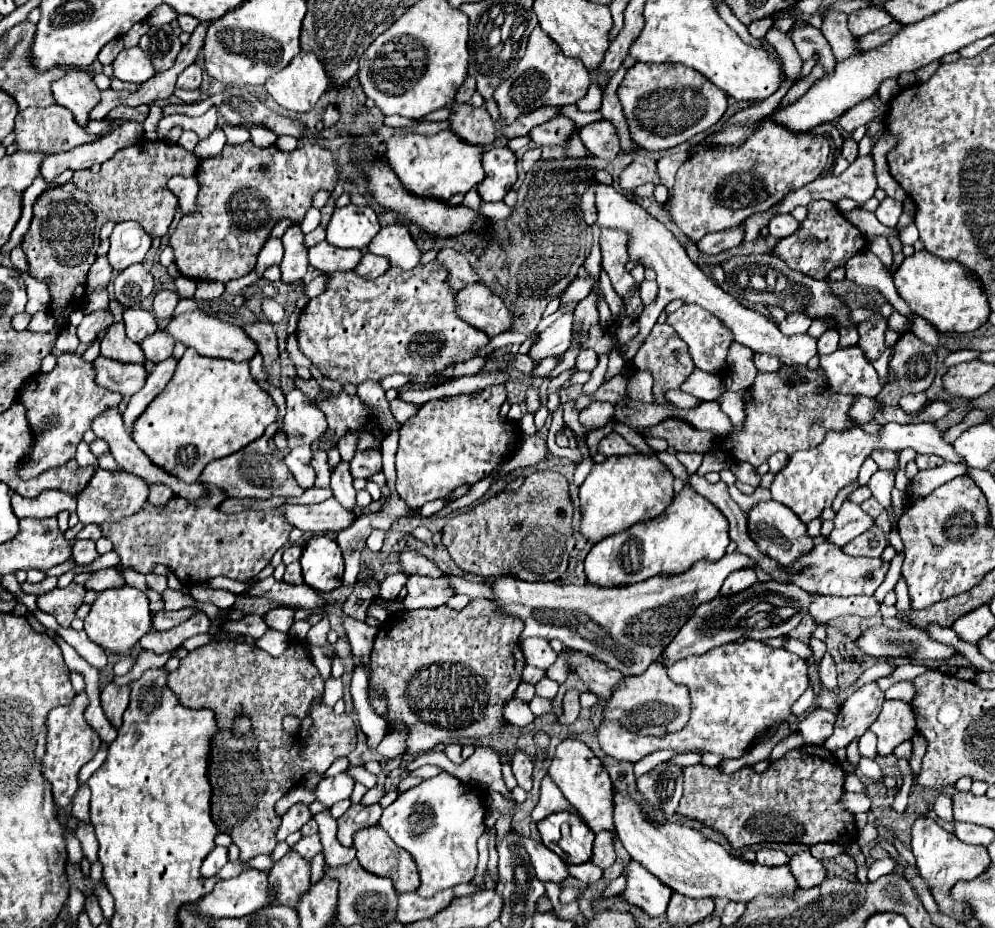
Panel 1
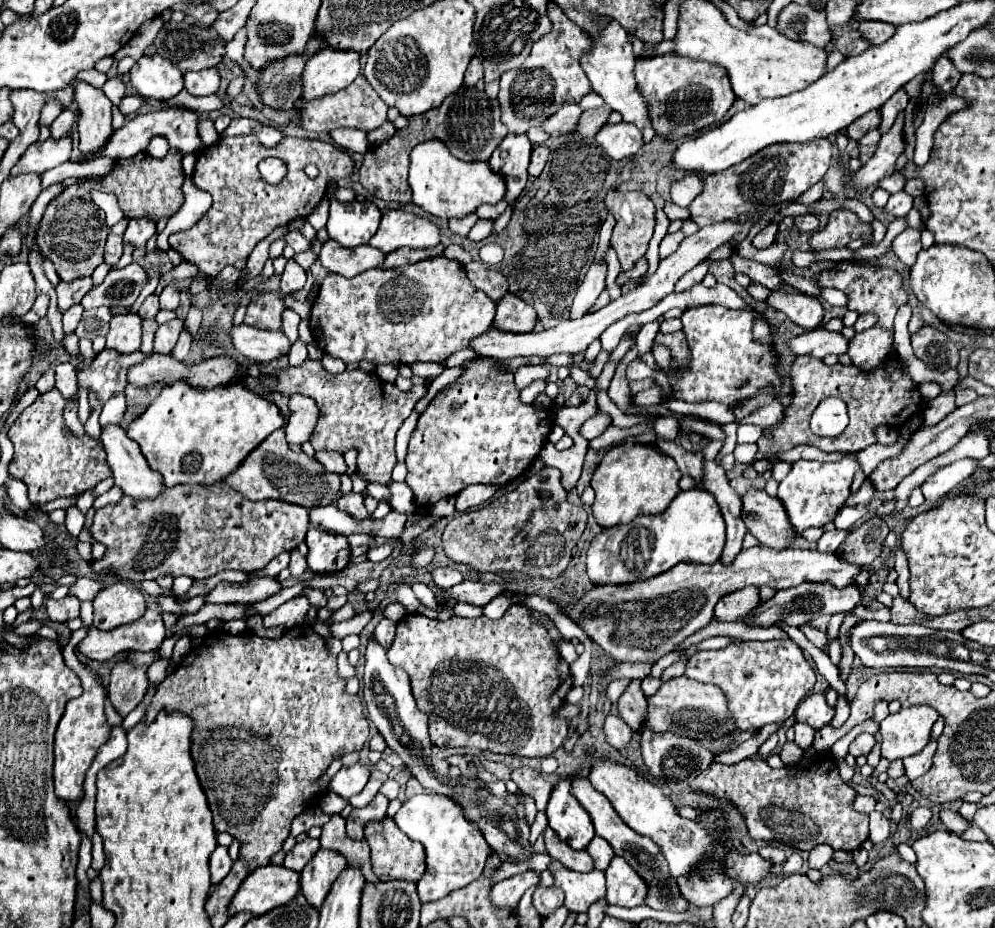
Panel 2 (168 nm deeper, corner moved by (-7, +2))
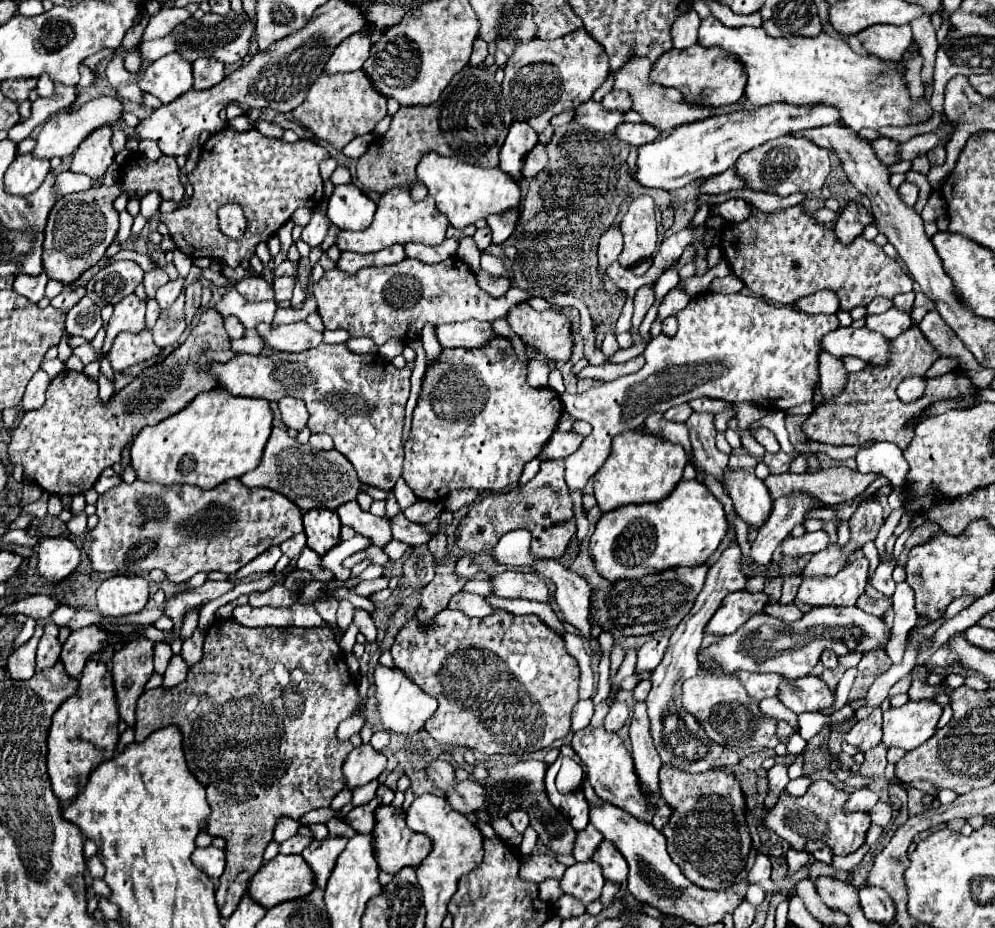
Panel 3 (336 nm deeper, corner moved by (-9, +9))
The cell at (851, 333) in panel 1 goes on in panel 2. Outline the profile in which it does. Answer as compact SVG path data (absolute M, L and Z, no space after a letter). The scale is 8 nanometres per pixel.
M863 313L863 315L859 315L859 319L857 319L857 323L855 323L855 331L861 333L861 331L873 327L873 325L877 325L877 315L873 315L873 313Z

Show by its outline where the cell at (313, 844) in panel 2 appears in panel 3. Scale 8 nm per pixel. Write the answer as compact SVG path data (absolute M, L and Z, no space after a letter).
M297 834L297 836L281 842L279 852L281 852L281 854L301 854L301 852L311 844L311 840L313 840L311 836L301 836L301 834Z

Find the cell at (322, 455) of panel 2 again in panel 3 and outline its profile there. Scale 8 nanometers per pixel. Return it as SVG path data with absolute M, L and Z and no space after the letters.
M311 434L309 444L311 444L315 450L333 450L333 448L335 448L329 434Z

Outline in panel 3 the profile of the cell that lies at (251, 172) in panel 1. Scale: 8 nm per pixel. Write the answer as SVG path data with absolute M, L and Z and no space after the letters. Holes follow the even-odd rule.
M223 128L201 146L199 164L189 174L189 184L193 186L191 204L169 214L159 214L159 218L169 228L175 246L189 258L211 258L237 268L241 260L249 260L257 244L269 240L297 208L317 208L317 204L321 204L323 180L319 176L319 164L327 158L329 152L313 140L287 144L263 136L257 128L247 132ZM225 204L239 204L243 208L247 228L239 240L219 230L217 210Z

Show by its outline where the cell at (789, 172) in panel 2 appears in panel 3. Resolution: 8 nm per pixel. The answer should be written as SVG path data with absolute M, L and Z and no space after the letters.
M781 136L769 140L769 144L763 144L761 148L753 148L753 152L745 152L745 156L737 160L735 172L751 190L777 196L789 196L793 192L809 194L821 190L829 174L829 150L817 148L817 144L801 136Z

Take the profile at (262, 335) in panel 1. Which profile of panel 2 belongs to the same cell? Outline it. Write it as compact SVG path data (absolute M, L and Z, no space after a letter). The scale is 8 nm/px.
M261 293L247 305L245 323L257 329L281 329L283 309L283 299L277 293Z

